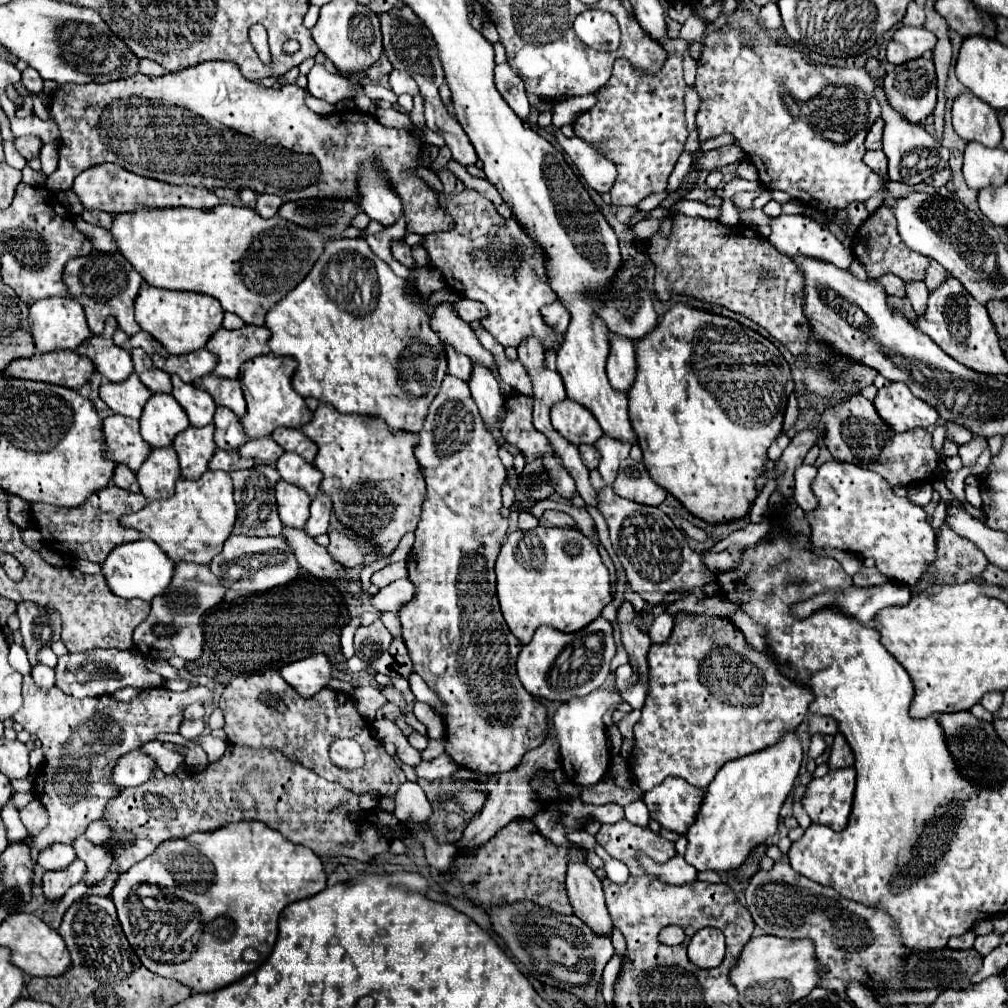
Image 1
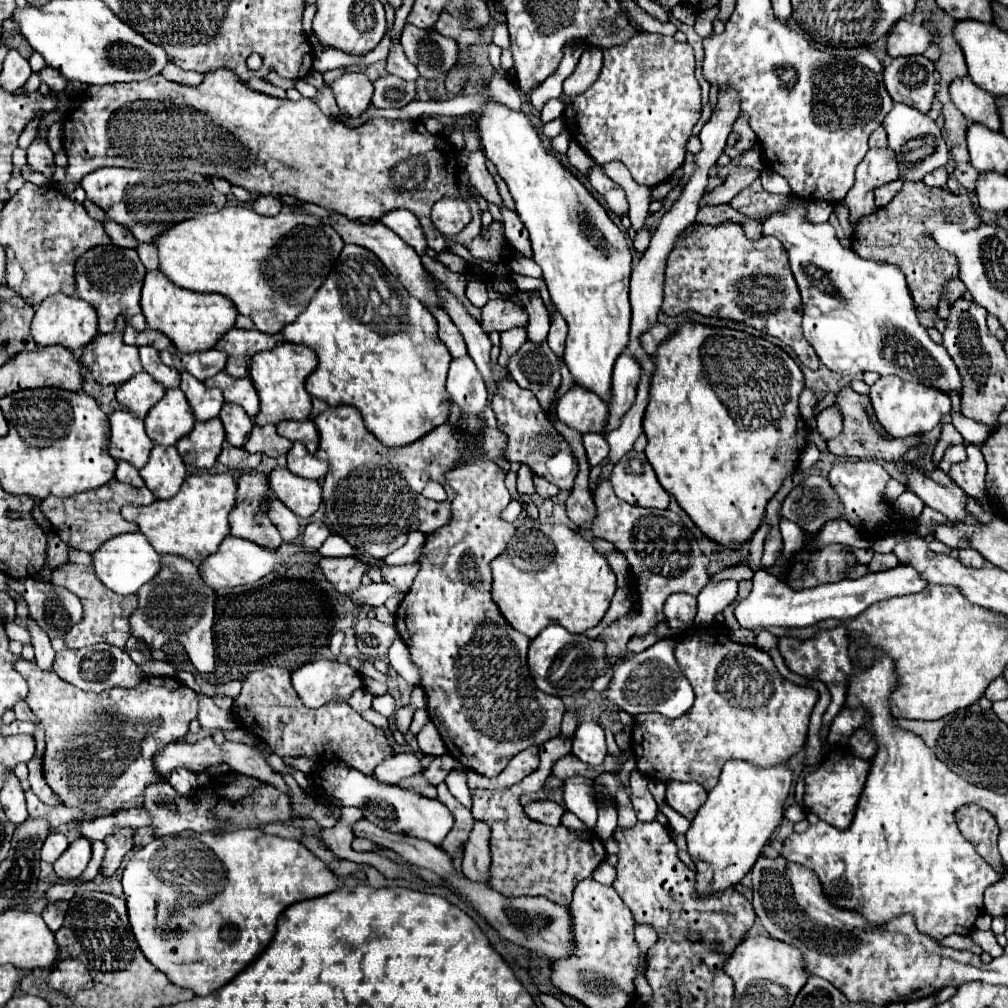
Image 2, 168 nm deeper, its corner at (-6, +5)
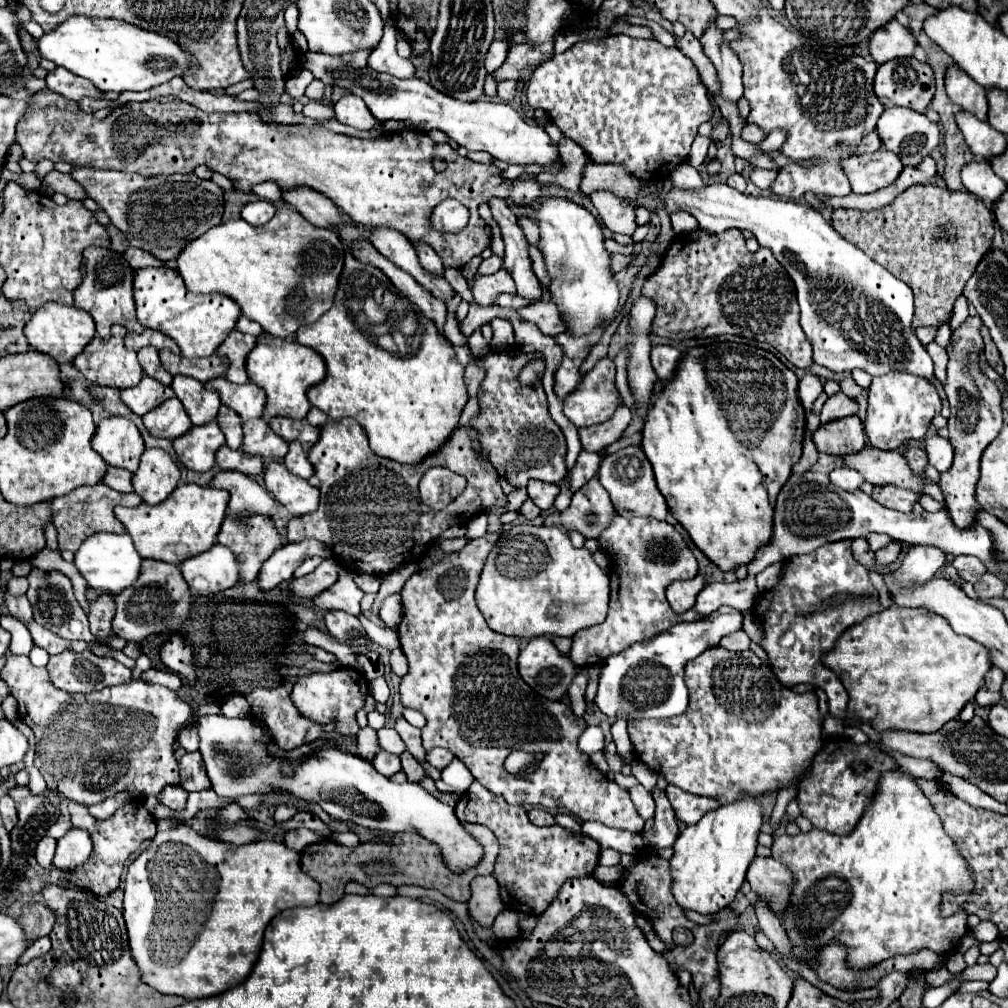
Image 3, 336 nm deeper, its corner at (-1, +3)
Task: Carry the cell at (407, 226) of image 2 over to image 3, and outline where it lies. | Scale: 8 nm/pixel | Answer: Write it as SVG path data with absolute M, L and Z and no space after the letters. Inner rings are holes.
M414 242L414 250L416 250L416 254L418 254L418 260L420 260L420 264L428 270L428 272L434 272L434 274L438 274L438 276L442 276L442 262L440 262L440 258L436 256L436 252L428 246L428 244L424 244L424 242Z

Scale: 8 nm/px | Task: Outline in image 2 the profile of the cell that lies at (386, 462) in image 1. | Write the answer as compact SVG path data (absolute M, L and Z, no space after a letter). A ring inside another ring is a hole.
M331 406L325 412L321 412L315 418L315 426L319 430L321 442L319 442L319 450L315 452L315 456L319 460L325 460L329 464L329 472L323 478L323 502L325 502L325 524L331 528L331 534L339 534L343 536L355 550L359 552L367 552L373 558L385 558L387 554L395 552L397 548L401 548L407 542L407 534L411 530L419 530L423 534L435 532L437 528L445 526L451 520L451 502L455 494L449 494L449 500L445 502L435 502L429 498L423 498L421 492L427 484L427 480L435 480L445 484L445 474L449 470L453 470L455 466L461 464L461 458L465 458L465 450L469 446L479 448L485 456L493 458L493 462L507 474L509 472L509 462L503 458L503 448L507 444L505 434L499 428L489 428L489 426L481 426L479 436L473 444L469 444L471 436L455 426L443 424L439 428L435 428L433 432L429 432L427 436L423 436L421 440L405 446L405 448L385 448L363 424L361 414L351 408L351 406ZM365 494L365 502L359 502L357 496ZM357 508L363 508L363 512L357 512Z

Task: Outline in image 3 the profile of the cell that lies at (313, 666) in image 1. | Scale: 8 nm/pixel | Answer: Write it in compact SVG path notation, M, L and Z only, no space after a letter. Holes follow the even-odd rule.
M336 668L332 672L312 672L312 674L300 676L298 682L294 684L290 696L302 716L306 716L314 722L320 722L320 724L328 724L330 720L340 720L340 722L336 722L336 732L354 736L360 730L354 716L364 706L366 696L368 696L368 688L366 688L364 676L358 670Z

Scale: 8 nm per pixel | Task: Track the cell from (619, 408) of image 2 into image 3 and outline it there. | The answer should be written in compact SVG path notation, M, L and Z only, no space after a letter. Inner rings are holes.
M620 404L614 412L614 416L610 420L606 420L604 424L596 424L596 426L588 426L588 428L580 428L580 440L582 440L582 448L588 448L588 452L602 452L606 446L610 446L612 442L616 442L622 432L628 428L632 420L632 412L626 404Z

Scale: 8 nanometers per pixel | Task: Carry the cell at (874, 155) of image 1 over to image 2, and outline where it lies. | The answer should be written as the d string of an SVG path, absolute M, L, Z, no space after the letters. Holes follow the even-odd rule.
M871 148L869 154L865 154L863 162L855 170L855 182L849 190L844 202L851 212L851 226L855 228L859 218L871 214L877 210L873 202L875 188L889 184L899 178L897 158L895 152L885 148Z

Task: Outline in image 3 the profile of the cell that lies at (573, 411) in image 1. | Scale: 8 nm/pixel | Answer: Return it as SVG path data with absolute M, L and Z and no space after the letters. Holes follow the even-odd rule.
M602 358L583 377L580 386L570 396L566 396L564 416L576 428L606 422L614 414L614 408L620 400L615 376L615 363L610 358Z

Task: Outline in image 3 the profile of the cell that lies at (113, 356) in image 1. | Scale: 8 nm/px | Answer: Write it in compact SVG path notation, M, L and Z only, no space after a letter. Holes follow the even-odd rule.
M116 324L112 326L112 336L108 340L102 340L100 336L94 336L92 342L88 342L88 346L84 348L84 352L80 356L76 356L74 360L74 366L84 374L84 378L90 382L90 384L96 384L96 386L112 386L112 388L130 388L130 386L136 386L142 378L142 368L136 360L136 352L134 350L128 350L124 346L124 336L126 336L126 328Z

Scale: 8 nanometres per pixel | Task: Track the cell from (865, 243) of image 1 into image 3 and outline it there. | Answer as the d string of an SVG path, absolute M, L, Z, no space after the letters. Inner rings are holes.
M914 184L888 206L872 212L834 210L834 230L866 256L886 266L914 292L914 328L938 328L950 318L954 300L962 294L980 258L992 248L994 218L986 204L970 192L952 192L936 184Z

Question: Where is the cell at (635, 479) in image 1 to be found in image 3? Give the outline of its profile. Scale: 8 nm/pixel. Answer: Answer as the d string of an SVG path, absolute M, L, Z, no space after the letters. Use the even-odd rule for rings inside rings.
M628 446L624 450L610 454L610 456L604 456L602 464L600 464L598 478L600 478L600 484L608 490L612 504L620 516L630 514L630 516L648 516L648 518L656 518L656 520L666 518L666 514L668 514L666 500L660 494L660 490L656 488L652 466L650 466L648 458L644 456L642 448Z

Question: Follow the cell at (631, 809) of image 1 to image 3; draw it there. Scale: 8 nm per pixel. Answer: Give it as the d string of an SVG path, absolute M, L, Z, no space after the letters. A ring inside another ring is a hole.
M640 784L632 786L628 792L630 792L630 798L632 798L638 814L640 814L644 820L652 818L652 816L654 816L654 798L652 798L652 794L650 794L644 786L640 786Z

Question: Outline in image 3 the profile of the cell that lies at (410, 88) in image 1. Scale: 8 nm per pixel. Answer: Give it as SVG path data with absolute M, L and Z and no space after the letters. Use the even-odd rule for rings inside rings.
M390 24L384 26L384 36L382 36L380 44L376 46L376 50L370 54L368 66L376 72L392 74L396 78L412 78L416 74L412 60L398 56L398 52L396 52L396 30Z

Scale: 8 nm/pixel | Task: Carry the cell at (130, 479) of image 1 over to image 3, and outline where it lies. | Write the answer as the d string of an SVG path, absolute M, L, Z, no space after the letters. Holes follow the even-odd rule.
M108 468L104 476L104 484L108 484L116 492L134 492L132 472L122 470L122 468Z

